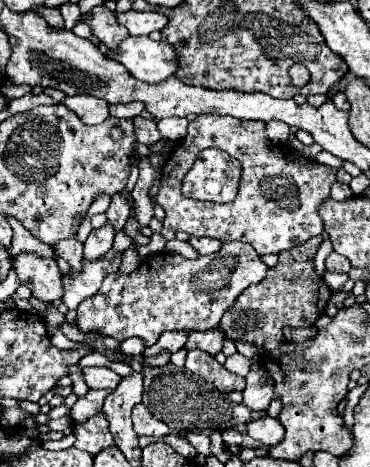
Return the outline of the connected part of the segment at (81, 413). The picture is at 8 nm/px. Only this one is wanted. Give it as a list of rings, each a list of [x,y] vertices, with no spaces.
[[[89,390],[85,396],[81,396],[73,408],[71,408],[71,420],[77,424],[83,424],[85,420],[89,420],[91,416],[101,412],[101,402],[103,398],[109,394],[111,390]]]

